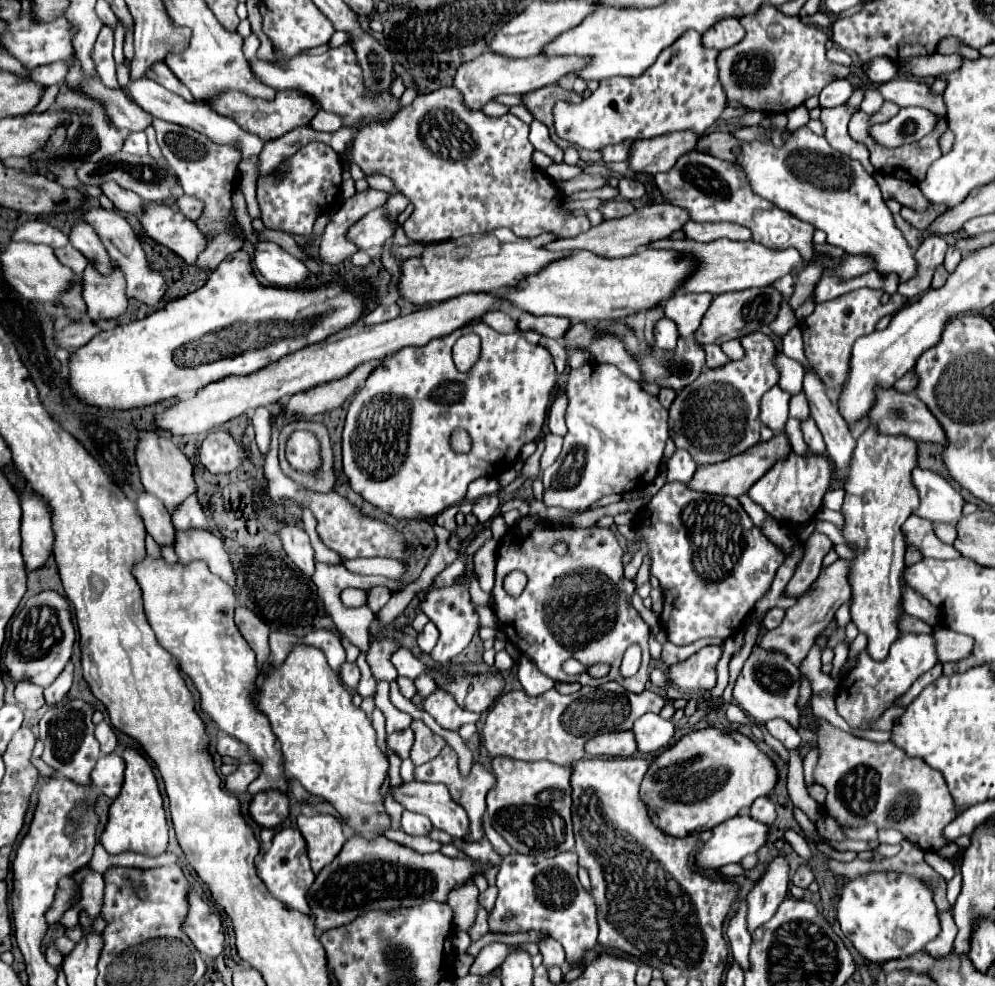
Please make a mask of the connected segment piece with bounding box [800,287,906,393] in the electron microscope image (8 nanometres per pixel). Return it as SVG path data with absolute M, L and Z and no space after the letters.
M858 289L846 295L840 295L836 299L830 301L822 301L816 305L814 313L808 315L802 323L800 323L800 331L804 337L804 353L810 361L810 365L814 365L816 373L820 375L822 383L826 385L828 391L838 391L842 387L842 383L848 377L848 369L850 369L850 353L852 353L852 345L858 337L868 335L874 331L876 323L884 317L884 315L892 315L898 311L906 302L906 299L899 293L891 296L887 304L880 303L880 291L878 289Z

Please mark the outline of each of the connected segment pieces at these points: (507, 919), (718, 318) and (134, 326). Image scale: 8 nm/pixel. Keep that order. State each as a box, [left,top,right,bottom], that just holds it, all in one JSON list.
[[488,851,598,965],[694,287,782,345],[68,249,370,411]]

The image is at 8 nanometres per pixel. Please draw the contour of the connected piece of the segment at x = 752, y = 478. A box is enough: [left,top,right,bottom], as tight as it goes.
[686,433,790,497]

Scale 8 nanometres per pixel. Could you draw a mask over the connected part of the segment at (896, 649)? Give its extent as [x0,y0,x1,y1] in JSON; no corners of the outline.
[836,633,938,729]

